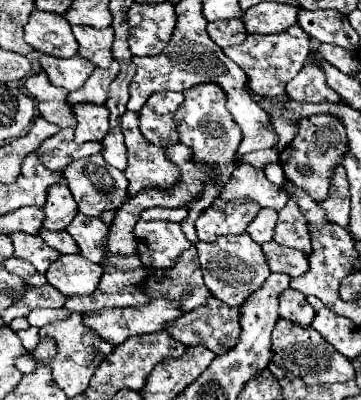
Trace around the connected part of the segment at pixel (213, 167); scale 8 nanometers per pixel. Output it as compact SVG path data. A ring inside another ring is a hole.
M200 84L194 88L184 90L184 102L180 104L180 108L174 114L174 124L176 130L180 134L180 142L184 146L188 146L192 150L192 162L200 164L200 166L208 166L210 168L210 178L204 182L204 194L198 196L196 200L192 200L192 204L188 204L188 216L186 220L180 224L184 236L196 244L200 238L196 236L196 220L200 218L200 212L204 212L204 208L212 206L212 202L220 196L224 184L228 184L234 168L236 168L236 148L242 140L242 132L240 126L232 120L230 112L226 110L226 94L220 90L218 84Z

